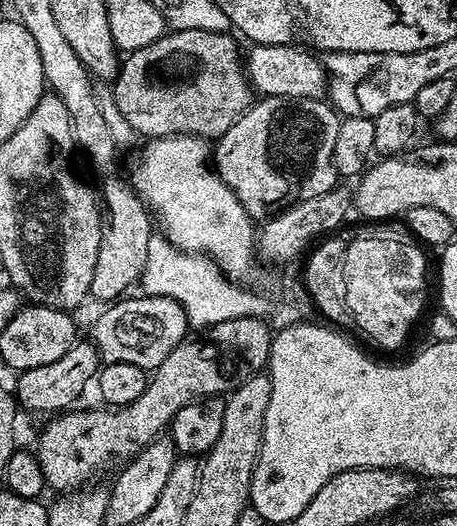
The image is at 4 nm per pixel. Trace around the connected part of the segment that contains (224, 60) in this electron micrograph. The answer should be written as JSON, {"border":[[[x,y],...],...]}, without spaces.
{"border":[[[173,30],[159,40],[132,51],[129,58],[120,63],[116,78],[112,79],[113,103],[123,112],[127,124],[146,139],[167,138],[170,134],[193,134],[197,138],[216,140],[249,110],[255,101],[255,91],[245,72],[243,50],[229,32],[206,30]]]}

